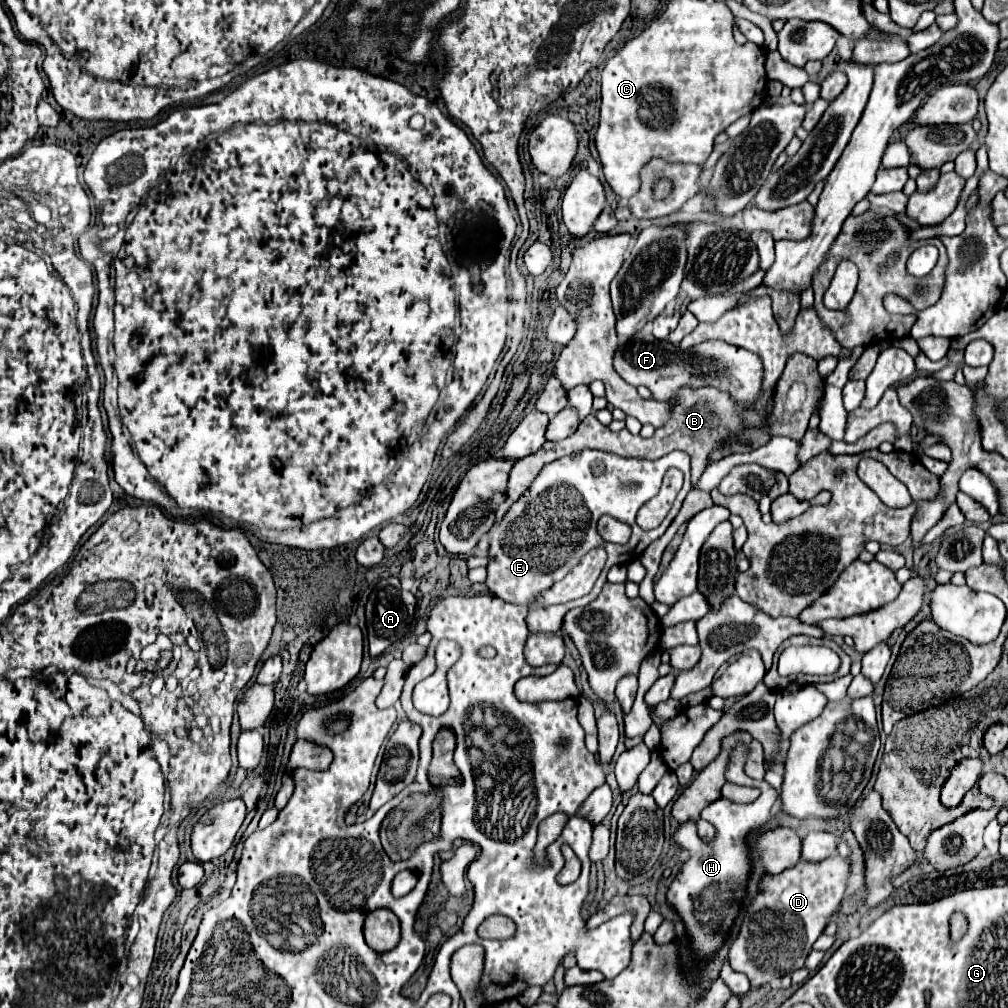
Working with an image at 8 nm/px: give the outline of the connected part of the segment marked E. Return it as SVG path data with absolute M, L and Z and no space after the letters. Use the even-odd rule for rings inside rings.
M579 450L579 452L575 452L575 454L557 458L557 460L551 462L551 464L545 464L543 470L537 474L537 478L531 482L531 486L529 486L529 488L519 496L519 500L507 510L507 514L503 516L503 520L495 522L495 524L491 526L491 530L489 530L491 542L489 542L487 580L485 580L487 590L489 590L493 596L497 596L497 598L501 598L501 600L505 600L505 602L515 602L515 604L527 604L527 606L531 606L533 600L535 600L535 596L541 594L545 588L549 588L553 582L561 580L561 578L579 562L579 558L581 558L583 554L587 554L587 552L589 552L591 548L595 548L595 546L603 546L603 548L607 550L609 558L607 558L607 564L605 564L601 576L599 576L597 582L595 582L595 588L593 588L587 596L577 598L577 600L571 600L571 602L567 602L567 604L557 604L557 606L549 606L549 608L531 608L531 610L529 610L529 616L527 616L527 628L529 628L529 632L533 632L533 634L537 634L537 632L545 632L545 634L547 634L547 632L559 632L559 630L561 630L563 616L565 616L571 608L587 606L589 602L593 602L593 600L599 596L603 584L607 582L605 576L607 576L607 570L609 570L611 566L615 566L615 564L627 564L627 562L635 560L637 554L639 554L639 542L644 539L644 536L649 536L646 547L649 546L653 540L657 540L659 536L663 536L663 532L667 530L667 526L671 524L671 520L677 516L677 512L679 512L679 508L681 508L687 492L691 490L691 466L689 466L689 462L691 462L691 458L689 458L689 454L685 454L685 452L669 452L667 456L663 456L663 458L659 458L659 460L643 460L643 458L621 458L621 456L617 456L617 454L609 454L609 452L601 452L601 450ZM671 466L679 468L679 470L685 474L685 484L683 484L681 494L677 496L673 508L671 508L669 514L665 516L665 520L659 524L659 528L649 530L648 535L645 530L641 530L641 528L637 526L635 514L637 514L639 508L641 508L649 498L653 498L653 496L659 492L661 480L663 480L665 472L667 472ZM631 482L637 484L635 490L625 488L625 486L631 484ZM603 514L611 514L611 516L615 516L617 520L627 522L627 524L633 528L633 534L631 534L627 544L611 544L611 542L605 542L605 540L599 536L599 532L597 532L597 520L599 520L599 516L603 516Z

